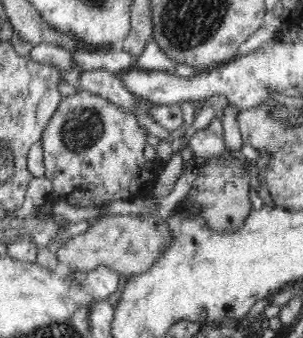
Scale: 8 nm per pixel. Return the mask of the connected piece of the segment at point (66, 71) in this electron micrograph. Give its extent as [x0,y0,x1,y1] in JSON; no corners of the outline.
[28,42,82,86]

